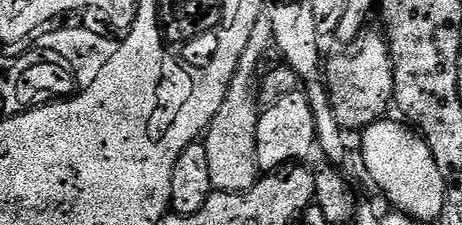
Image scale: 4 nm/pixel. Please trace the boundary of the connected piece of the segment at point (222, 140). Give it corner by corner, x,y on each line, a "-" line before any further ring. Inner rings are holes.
261,16
258,24
254,24
254,32
250,32
250,40
246,43
246,52
242,52
242,60
238,60
238,68
226,92
226,100
222,100
218,116
214,116
202,138
206,157
210,159
210,180
213,191
222,194
241,194
262,177
256,159
256,129
261,111
258,105
258,71
261,69
260,61
263,60
264,53
268,49
271,51
273,46
270,20
266,16

